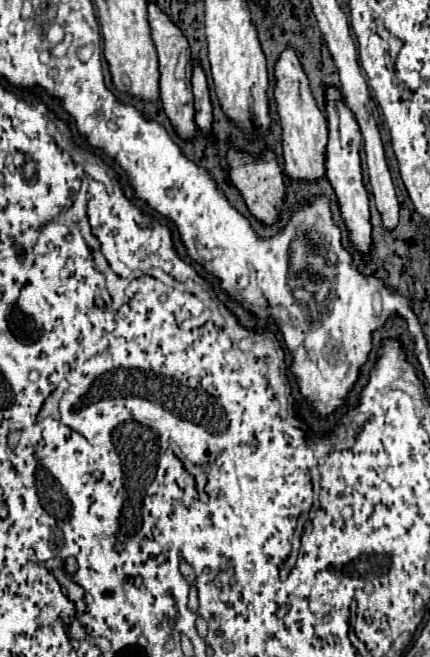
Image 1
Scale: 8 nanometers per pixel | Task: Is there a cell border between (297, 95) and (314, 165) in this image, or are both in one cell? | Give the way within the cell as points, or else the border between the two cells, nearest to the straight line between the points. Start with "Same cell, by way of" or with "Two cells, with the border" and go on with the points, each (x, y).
Same cell, by way of (303, 121)

